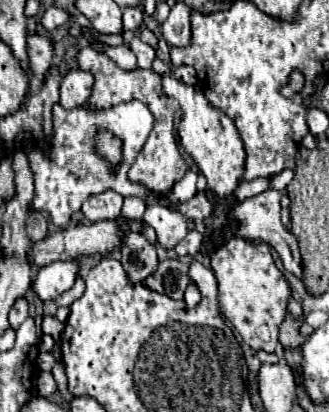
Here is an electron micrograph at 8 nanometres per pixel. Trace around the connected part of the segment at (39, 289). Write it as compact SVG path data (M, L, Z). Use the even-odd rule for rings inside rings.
M54 262L46 268L40 268L38 274L32 280L32 292L44 300L56 300L60 298L60 294L64 294L66 290L72 288L74 280L76 280L76 270L78 270L78 262Z

